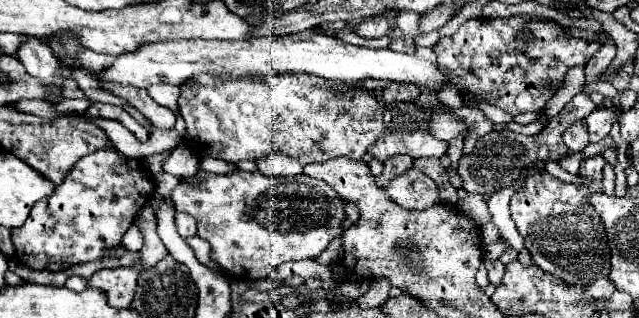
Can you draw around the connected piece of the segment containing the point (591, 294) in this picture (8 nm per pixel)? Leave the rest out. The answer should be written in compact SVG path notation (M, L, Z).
M597 280L593 282L593 286L587 286L587 290L583 290L583 296L591 298L591 300L599 300L599 298L611 298L611 294L615 292L613 282L605 280Z

